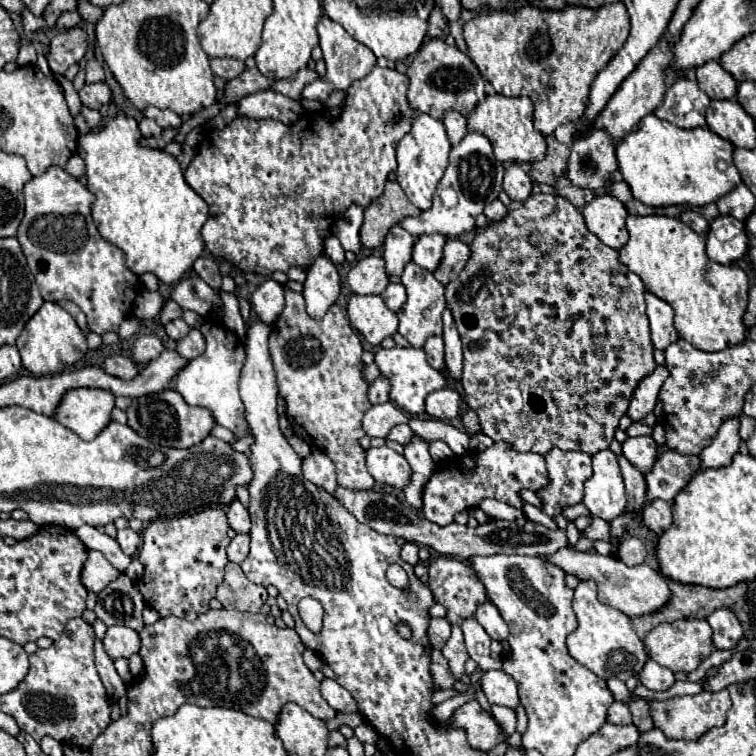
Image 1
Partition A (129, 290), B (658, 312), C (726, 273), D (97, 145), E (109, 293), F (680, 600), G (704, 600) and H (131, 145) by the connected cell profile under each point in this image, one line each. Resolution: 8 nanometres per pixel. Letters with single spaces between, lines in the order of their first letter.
A E
B
C
D H
F G

